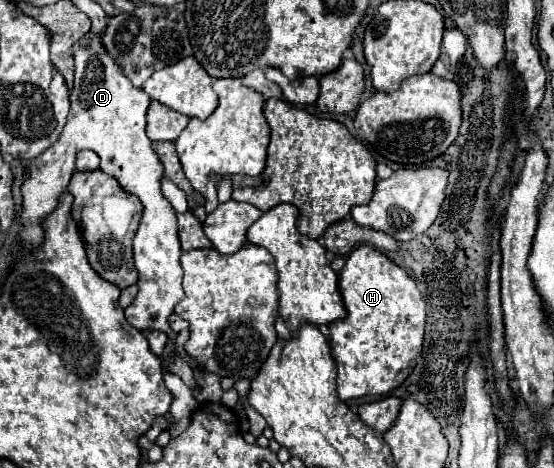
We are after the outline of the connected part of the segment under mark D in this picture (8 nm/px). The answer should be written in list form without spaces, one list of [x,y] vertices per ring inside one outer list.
[[[100,36],[92,40],[88,48],[74,44],[76,80],[70,96],[70,114],[60,138],[44,150],[40,156],[26,164],[28,178],[20,186],[22,212],[20,212],[20,248],[32,252],[44,240],[42,222],[58,206],[58,198],[66,192],[74,172],[76,152],[82,148],[94,150],[100,158],[100,168],[114,176],[124,192],[140,198],[144,212],[134,236],[134,262],[140,272],[138,296],[132,306],[126,308],[126,320],[138,330],[162,330],[168,332],[168,316],[174,312],[176,302],[182,298],[182,268],[180,268],[180,240],[176,210],[164,198],[160,182],[164,178],[164,166],[158,154],[152,150],[152,142],[146,136],[146,110],[150,98],[142,88],[134,88],[132,82],[114,66],[114,60],[102,50]]]

